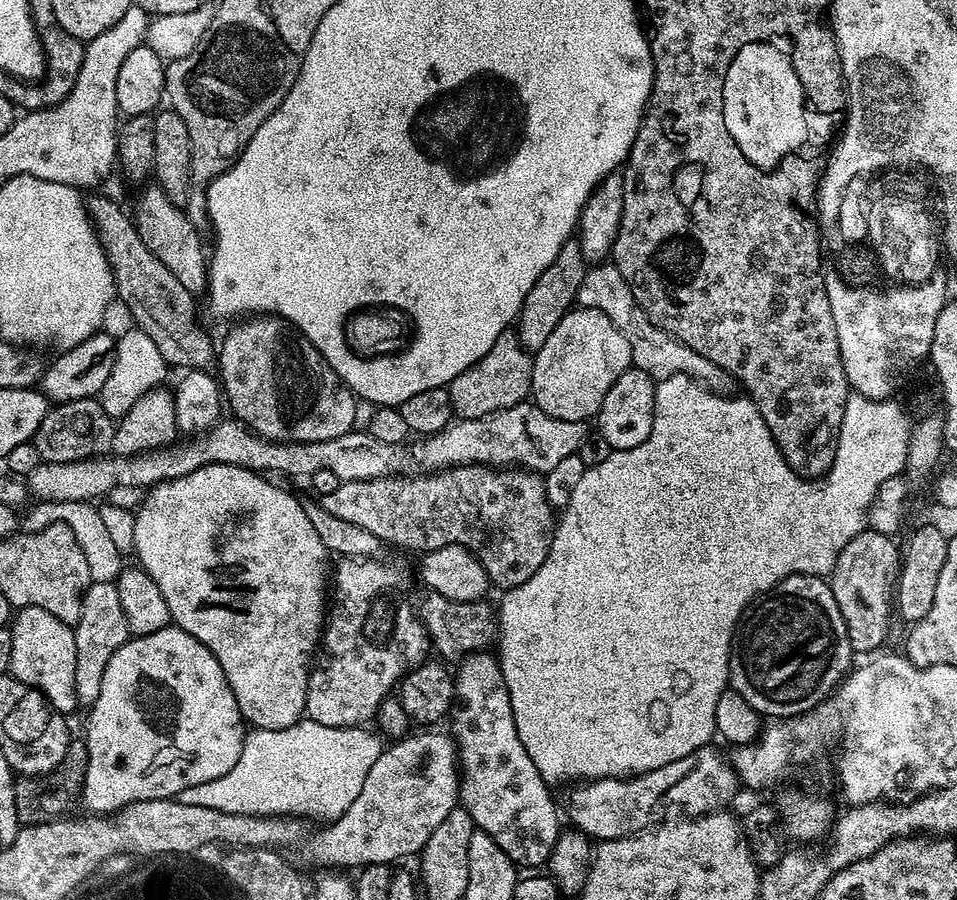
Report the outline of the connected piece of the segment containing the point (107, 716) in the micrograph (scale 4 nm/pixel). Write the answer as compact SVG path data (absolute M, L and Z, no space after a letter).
M169 626L162 630L154 630L154 634L145 636L132 636L118 650L114 650L114 658L106 665L106 674L102 674L102 690L98 698L90 706L92 712L88 716L88 765L86 766L86 778L82 793L82 804L92 814L111 814L119 808L125 808L134 802L146 802L147 800L170 800L179 797L182 790L190 790L190 786L202 786L202 782L214 782L214 778L222 778L234 762L238 762L238 754L242 754L244 737L246 735L246 721L240 715L238 702L234 702L234 690L230 690L230 682L226 682L226 674L222 674L222 666L218 666L218 658L206 650L198 638L186 634L186 630Z

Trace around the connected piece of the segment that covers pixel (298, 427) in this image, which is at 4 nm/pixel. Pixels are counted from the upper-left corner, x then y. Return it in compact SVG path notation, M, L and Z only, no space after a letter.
M256 314L251 318L244 318L239 321L224 336L224 341L218 344L218 368L220 364L220 374L218 373L219 386L222 389L223 399L232 407L231 415L240 423L245 424L251 432L257 432L260 436L265 436L268 440L275 440L281 444L309 444L310 442L326 442L330 438L338 438L342 434L353 431L352 423L354 422L354 410L356 409L356 397L351 388L348 388L340 379L338 374L334 374L334 370L326 362L326 358L322 358L319 350L303 336L292 324L281 318L281 316L273 316L271 314Z

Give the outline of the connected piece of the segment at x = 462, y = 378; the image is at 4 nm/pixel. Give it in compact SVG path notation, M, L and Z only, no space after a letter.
M515 331L503 332L494 346L474 366L462 370L458 378L448 385L453 413L461 420L473 420L492 416L498 410L506 410L515 404L523 404L532 391L533 353L526 351L520 344Z

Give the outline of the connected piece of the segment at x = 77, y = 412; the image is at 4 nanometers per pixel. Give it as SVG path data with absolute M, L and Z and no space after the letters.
M99 399L75 400L49 407L46 418L42 418L42 426L38 426L34 443L43 463L78 462L109 455L115 429L113 417L102 410Z

